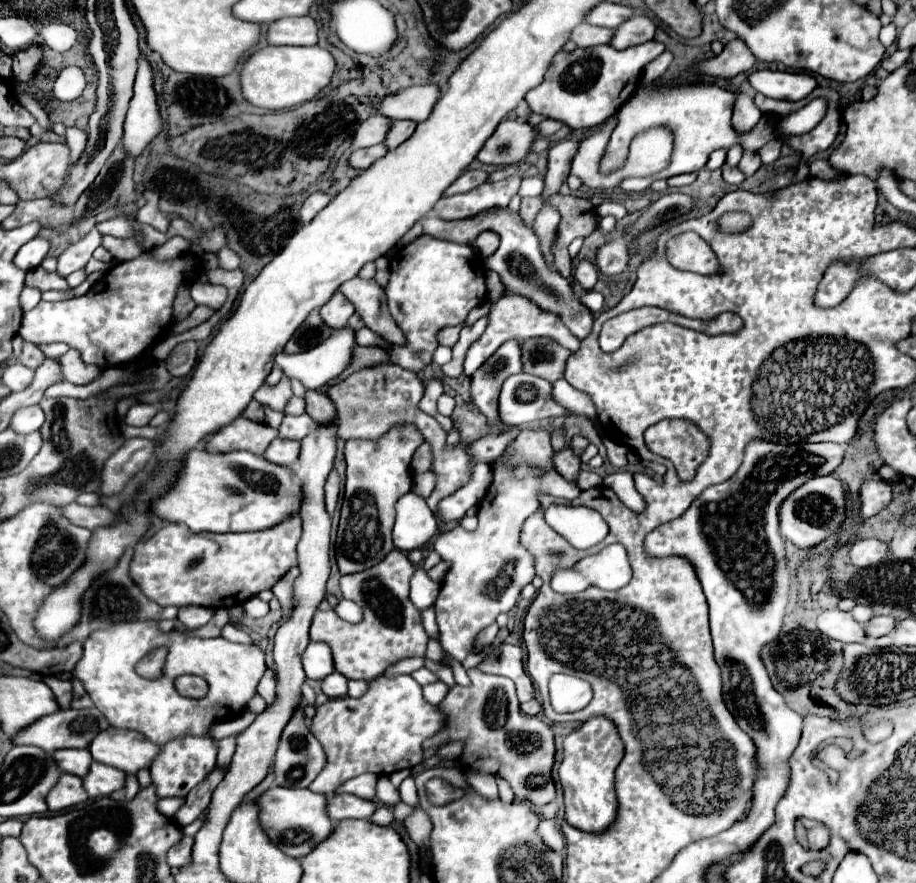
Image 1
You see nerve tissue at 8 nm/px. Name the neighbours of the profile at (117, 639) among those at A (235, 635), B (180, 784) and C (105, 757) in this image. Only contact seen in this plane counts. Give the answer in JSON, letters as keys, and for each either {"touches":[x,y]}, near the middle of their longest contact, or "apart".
{"A":{"touches":[236,641]},"B":{"touches":[183,736]},"C":{"touches":[138,732]}}

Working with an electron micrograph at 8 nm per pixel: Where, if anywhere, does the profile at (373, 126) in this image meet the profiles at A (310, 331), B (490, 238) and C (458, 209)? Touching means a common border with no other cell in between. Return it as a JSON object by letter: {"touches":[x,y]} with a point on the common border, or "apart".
{"A":"apart","B":"apart","C":"apart"}

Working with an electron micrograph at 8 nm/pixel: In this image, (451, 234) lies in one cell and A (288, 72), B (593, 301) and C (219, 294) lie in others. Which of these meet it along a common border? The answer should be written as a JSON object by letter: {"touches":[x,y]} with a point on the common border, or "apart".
{"A":"apart","B":{"touches":[585,304]},"C":"apart"}

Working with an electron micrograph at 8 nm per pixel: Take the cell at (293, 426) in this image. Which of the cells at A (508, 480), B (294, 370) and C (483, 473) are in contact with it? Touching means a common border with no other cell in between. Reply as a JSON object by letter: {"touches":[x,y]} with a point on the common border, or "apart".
{"A":"apart","B":"apart","C":"apart"}

